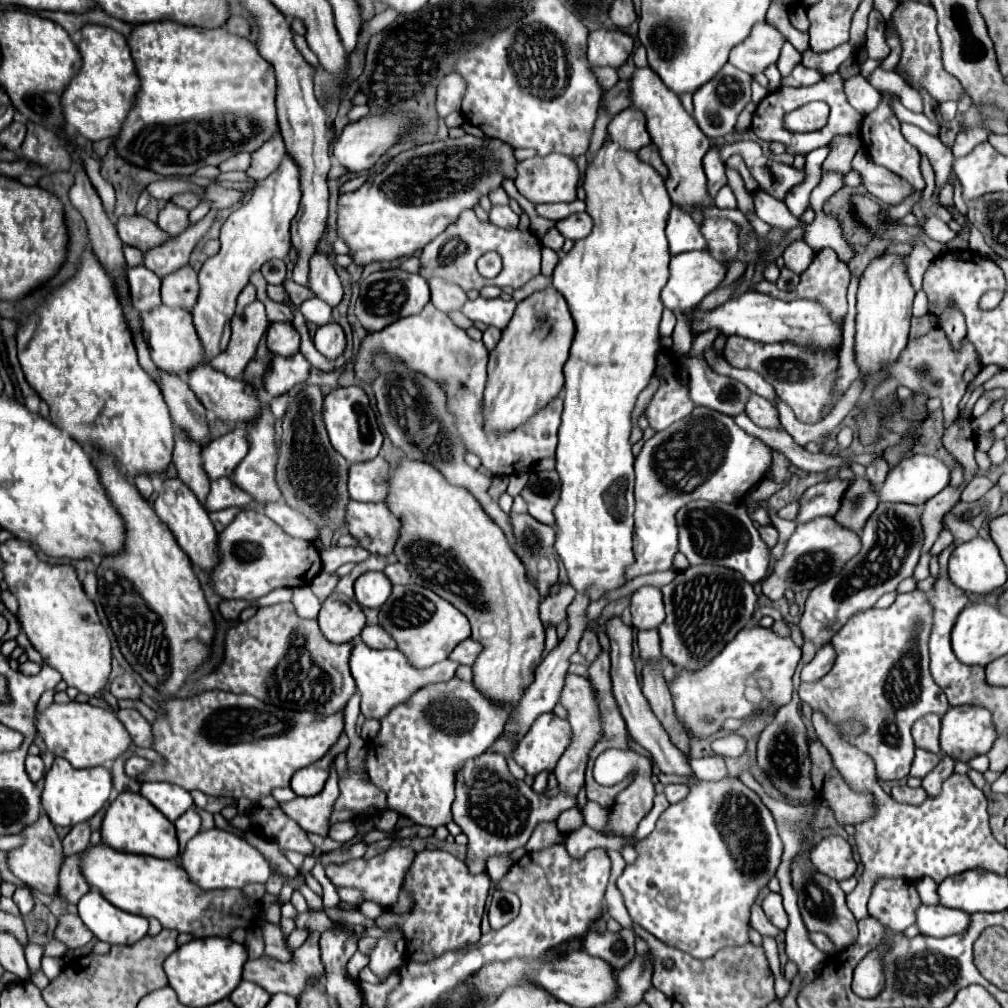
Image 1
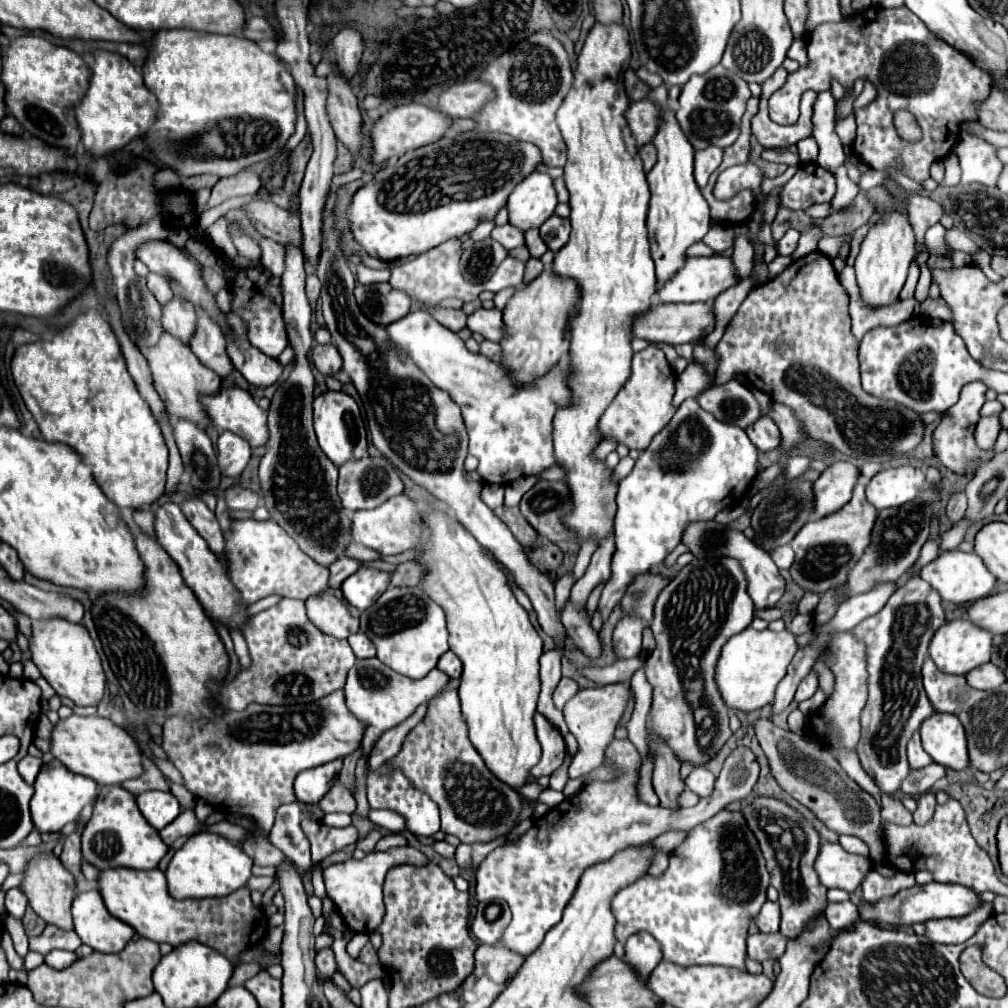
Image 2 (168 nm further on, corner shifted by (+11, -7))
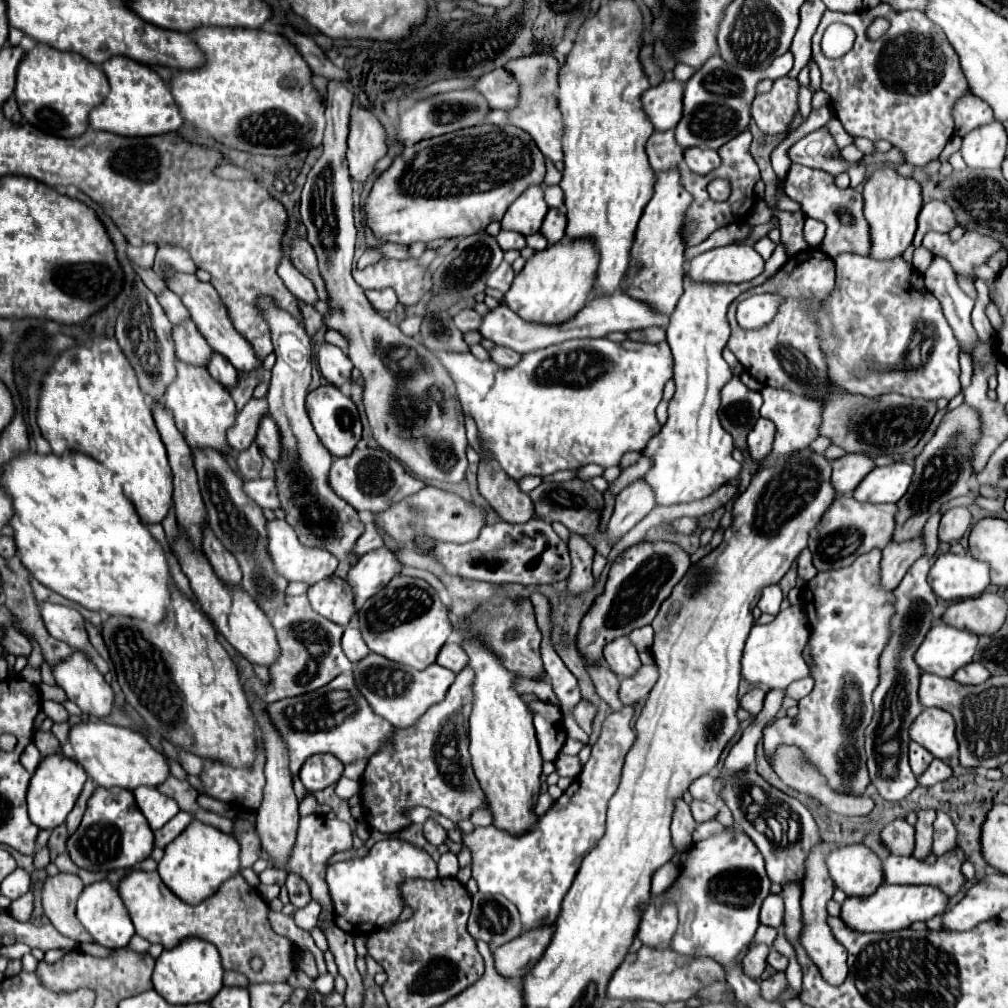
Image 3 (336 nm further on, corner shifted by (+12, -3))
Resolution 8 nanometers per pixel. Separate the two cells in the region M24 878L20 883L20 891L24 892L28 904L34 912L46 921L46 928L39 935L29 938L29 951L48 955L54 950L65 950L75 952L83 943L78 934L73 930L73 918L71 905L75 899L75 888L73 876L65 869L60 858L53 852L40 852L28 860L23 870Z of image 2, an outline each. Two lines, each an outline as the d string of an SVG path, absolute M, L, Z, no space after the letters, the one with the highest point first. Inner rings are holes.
M40 852L28 860L23 870L24 878L20 883L20 891L24 892L28 904L34 912L42 917L47 924L56 925L60 929L73 930L73 918L71 905L75 899L75 888L73 876L65 869L60 858L53 852Z
M46 924L46 928L39 935L29 938L29 951L46 956L54 950L75 952L82 944L82 940L74 930Z

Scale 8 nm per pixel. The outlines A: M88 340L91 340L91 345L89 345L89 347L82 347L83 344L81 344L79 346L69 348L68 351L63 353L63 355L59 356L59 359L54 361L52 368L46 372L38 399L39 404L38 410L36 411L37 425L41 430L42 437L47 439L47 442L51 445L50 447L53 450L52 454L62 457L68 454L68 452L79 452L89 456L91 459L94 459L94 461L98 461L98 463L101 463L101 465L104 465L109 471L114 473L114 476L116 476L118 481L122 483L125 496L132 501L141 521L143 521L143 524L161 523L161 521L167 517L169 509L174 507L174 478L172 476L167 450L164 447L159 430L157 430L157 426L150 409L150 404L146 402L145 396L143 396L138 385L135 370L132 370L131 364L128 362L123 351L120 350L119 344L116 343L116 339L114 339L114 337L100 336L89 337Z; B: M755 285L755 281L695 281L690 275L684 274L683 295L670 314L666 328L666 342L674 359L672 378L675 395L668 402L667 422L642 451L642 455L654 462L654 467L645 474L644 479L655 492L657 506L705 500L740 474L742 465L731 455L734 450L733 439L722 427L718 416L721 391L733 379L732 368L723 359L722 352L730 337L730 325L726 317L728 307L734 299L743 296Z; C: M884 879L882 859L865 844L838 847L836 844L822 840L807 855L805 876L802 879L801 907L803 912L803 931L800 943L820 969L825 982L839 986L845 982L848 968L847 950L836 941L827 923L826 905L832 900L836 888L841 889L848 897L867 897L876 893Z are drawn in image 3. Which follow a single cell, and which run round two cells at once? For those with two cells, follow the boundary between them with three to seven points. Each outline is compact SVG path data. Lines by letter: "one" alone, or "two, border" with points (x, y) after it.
A: one
B: one
C: two, border (836, 846), (827, 855), (825, 861), (830, 878), (836, 887)

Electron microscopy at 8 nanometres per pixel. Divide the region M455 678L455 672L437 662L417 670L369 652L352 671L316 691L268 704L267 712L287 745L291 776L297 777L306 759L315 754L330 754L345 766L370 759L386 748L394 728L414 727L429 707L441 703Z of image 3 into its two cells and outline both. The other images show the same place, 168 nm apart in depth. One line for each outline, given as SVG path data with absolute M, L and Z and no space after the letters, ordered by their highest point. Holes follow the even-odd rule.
M373 652L354 664L352 673L359 692L370 703L376 715L399 729L414 727L429 707L441 703L456 678L455 672L441 667L437 662L426 669L417 670Z
M352 671L341 673L316 691L268 704L267 712L287 745L292 777L297 777L306 759L315 754L330 754L345 766L368 760L386 748L394 732L394 726L376 715L359 692Z

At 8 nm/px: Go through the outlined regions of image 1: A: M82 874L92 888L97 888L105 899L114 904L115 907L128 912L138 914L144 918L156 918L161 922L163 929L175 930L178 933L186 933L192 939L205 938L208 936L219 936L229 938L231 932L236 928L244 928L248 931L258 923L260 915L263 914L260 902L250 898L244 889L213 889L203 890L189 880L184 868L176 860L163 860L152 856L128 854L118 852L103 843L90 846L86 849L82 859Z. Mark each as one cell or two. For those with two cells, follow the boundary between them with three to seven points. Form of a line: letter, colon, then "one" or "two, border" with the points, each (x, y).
A: one

